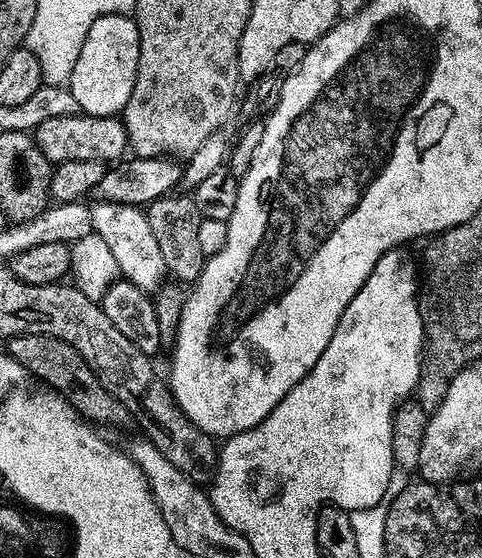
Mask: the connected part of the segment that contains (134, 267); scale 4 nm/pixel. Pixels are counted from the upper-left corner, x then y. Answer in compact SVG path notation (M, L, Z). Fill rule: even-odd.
M99 201L89 209L91 228L105 241L113 253L119 273L126 280L133 282L141 291L149 295L159 292L159 288L168 280L169 274L165 267L165 259L153 230L149 228L149 219L146 212L138 205L122 205L121 203Z

